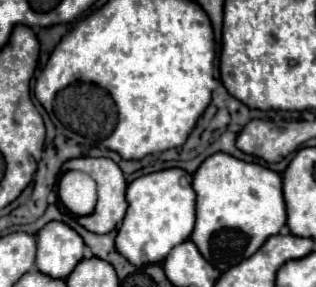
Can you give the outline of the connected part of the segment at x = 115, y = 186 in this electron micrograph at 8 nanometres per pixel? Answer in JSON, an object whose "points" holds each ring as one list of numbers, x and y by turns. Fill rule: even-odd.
{"points":[[76,157,76,159,66,161,62,169,84,171,98,185,98,203,96,203,96,209,90,215,78,217,78,223,82,227,86,227,88,231,96,231,96,233,108,233,108,231,112,231,124,219,124,213,126,213,126,207,128,207,128,203,126,203,126,179,124,179,122,169,112,159,108,159,108,157]]}

